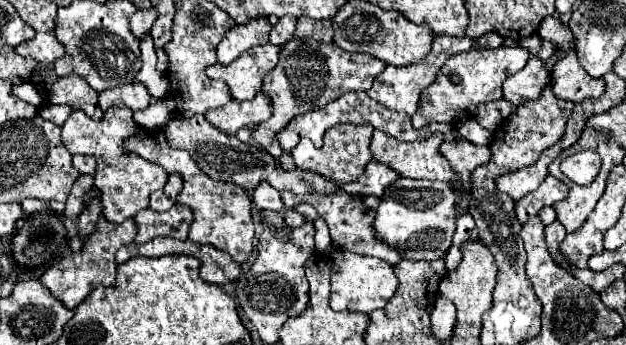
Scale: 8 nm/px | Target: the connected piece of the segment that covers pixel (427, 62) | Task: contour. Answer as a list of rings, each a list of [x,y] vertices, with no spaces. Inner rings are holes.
[[[437,35],[433,39],[433,45],[431,45],[431,51],[425,59],[421,59],[421,63],[413,63],[409,67],[393,67],[393,65],[387,65],[385,71],[381,75],[377,75],[373,87],[371,87],[371,93],[367,93],[371,99],[375,99],[377,103],[381,103],[383,107],[387,109],[393,109],[393,111],[403,111],[407,115],[413,115],[419,107],[419,95],[423,93],[425,87],[429,87],[435,79],[437,79],[437,73],[439,69],[443,67],[443,63],[453,57],[455,53],[461,53],[461,51],[471,51],[475,47],[477,39],[469,39],[469,37],[447,37],[447,35]]]

